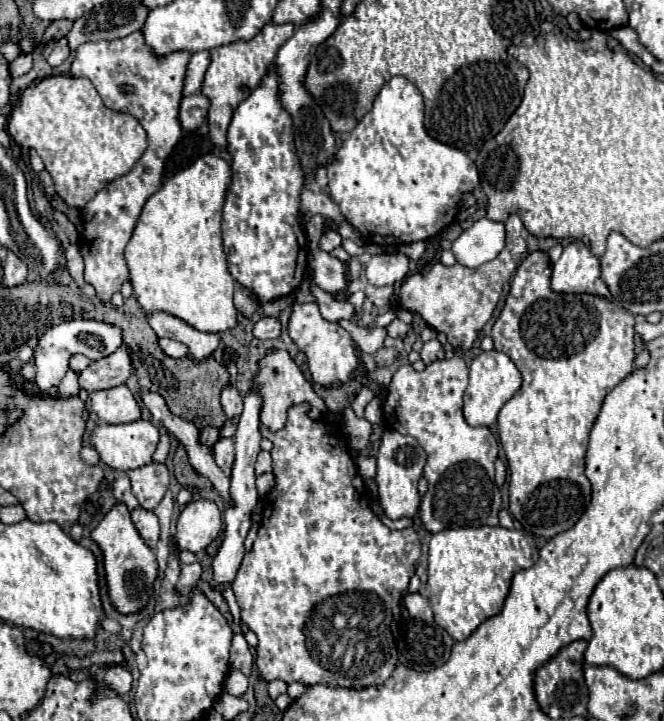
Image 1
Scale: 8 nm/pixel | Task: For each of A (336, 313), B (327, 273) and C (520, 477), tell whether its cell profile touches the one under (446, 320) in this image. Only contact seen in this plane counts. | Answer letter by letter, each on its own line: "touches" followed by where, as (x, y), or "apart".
A: apart
B: apart
C: touches (518, 266)

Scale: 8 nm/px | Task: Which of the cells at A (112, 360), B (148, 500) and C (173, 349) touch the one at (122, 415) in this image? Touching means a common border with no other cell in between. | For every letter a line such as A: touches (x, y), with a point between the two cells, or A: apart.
A: touches (107, 387)
B: apart
C: apart

